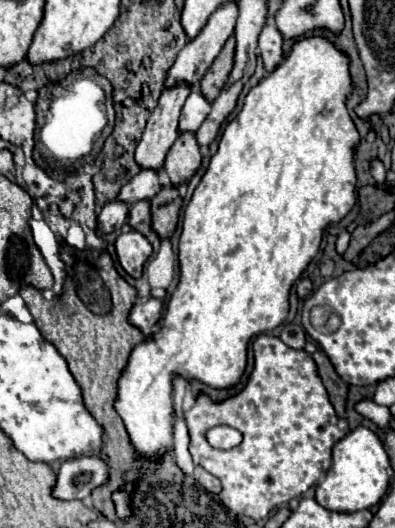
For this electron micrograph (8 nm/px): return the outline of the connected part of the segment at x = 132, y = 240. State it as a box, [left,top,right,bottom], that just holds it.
[116,230,152,278]

